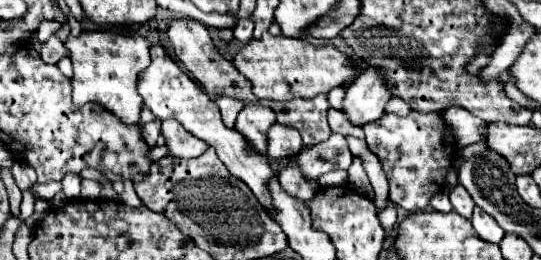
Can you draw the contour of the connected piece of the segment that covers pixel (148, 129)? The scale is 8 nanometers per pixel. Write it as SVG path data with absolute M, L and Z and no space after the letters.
M154 119L154 121L150 121L150 123L144 123L142 135L144 135L144 141L146 141L150 147L154 147L154 145L156 145L156 139L158 139L158 135L160 135L160 119Z

